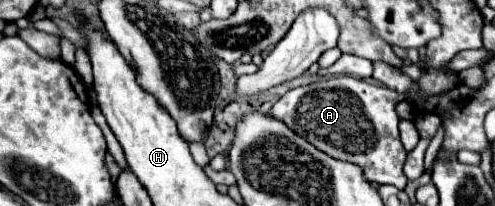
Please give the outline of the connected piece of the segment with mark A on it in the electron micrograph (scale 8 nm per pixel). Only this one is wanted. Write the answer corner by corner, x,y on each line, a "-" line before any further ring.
341,75
287,91
271,107
269,115
283,121
291,131
329,157
359,165
367,181
379,185
389,183
397,189
405,189
407,177
403,173
403,161
407,151
401,139
397,139
399,117
395,113
395,103
403,99
403,95
383,85
371,85
361,79

